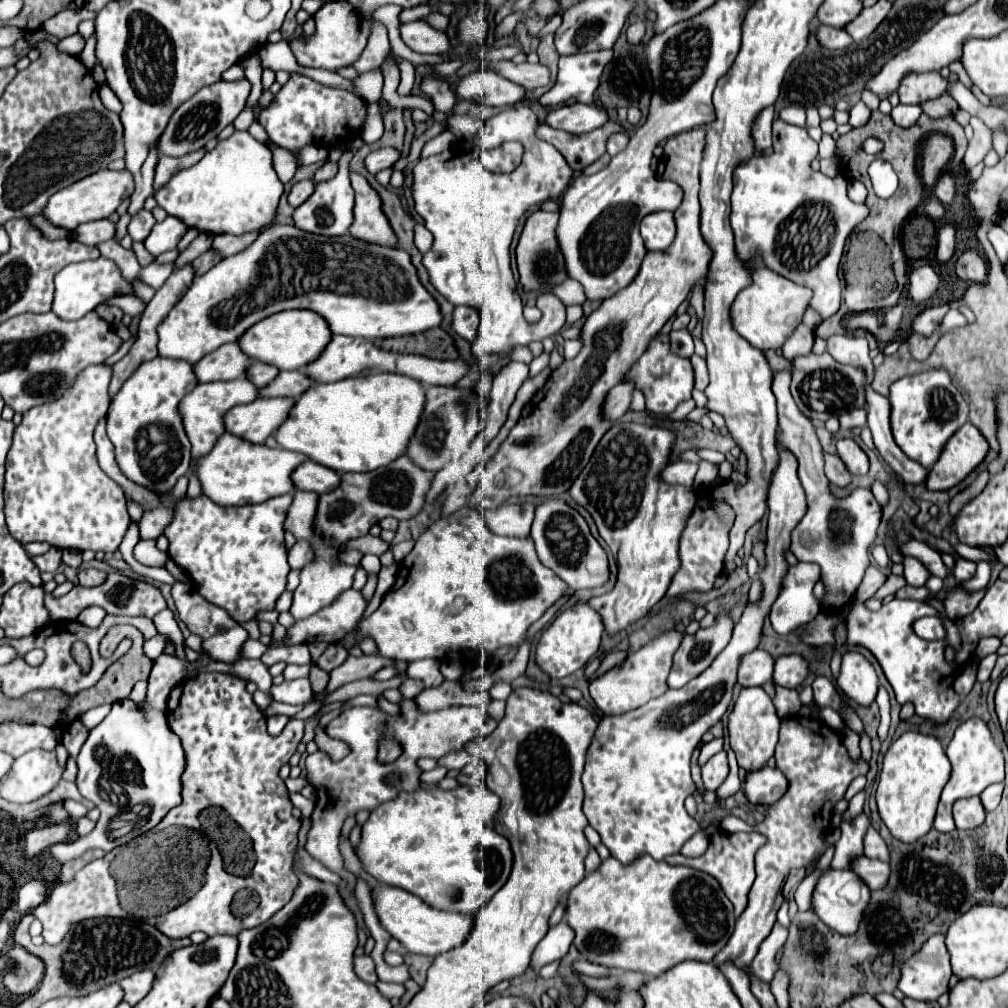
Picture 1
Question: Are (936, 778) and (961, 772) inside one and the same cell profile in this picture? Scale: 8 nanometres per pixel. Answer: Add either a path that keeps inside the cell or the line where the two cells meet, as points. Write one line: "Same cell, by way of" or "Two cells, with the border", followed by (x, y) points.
Two cells, with the border (933, 828), (942, 791), (950, 780), (952, 772), (952, 764), (946, 755), (945, 748)

